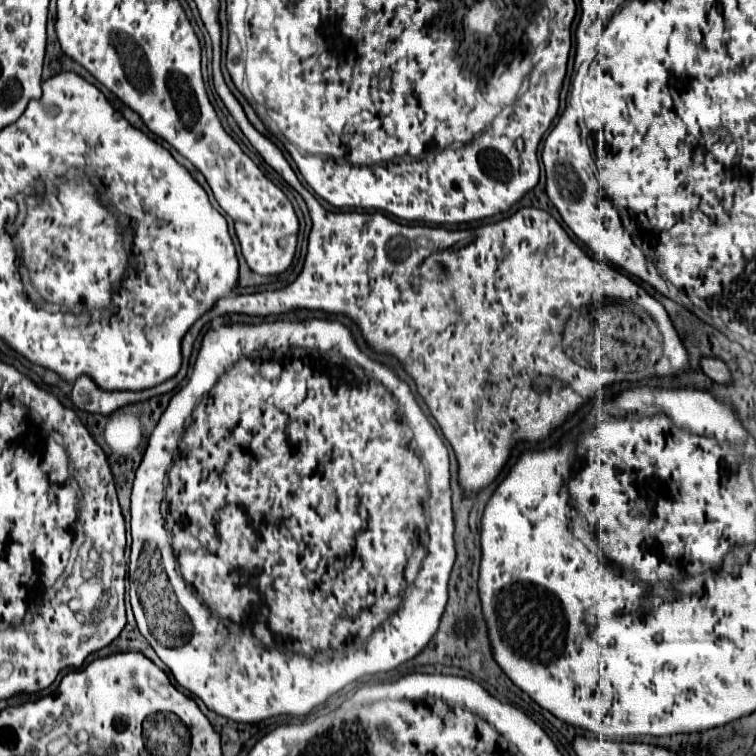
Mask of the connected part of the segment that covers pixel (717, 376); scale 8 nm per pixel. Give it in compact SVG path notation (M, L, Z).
M703 359L701 361L701 367L703 371L715 381L715 383L721 383L721 385L731 385L733 383L733 377L731 377L731 371L727 369L727 365L719 359Z

